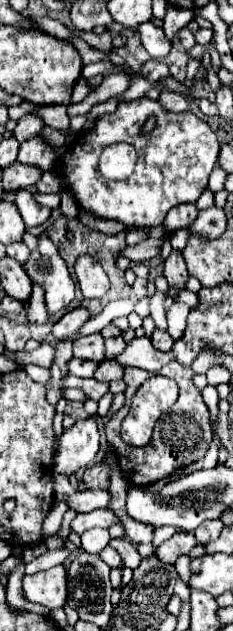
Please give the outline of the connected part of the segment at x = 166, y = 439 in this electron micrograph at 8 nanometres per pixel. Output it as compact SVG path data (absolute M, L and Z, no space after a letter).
M169 362L167 366L163 366L161 374L167 376L167 378L173 378L179 384L179 400L175 402L175 406L169 412L165 412L157 420L155 436L153 436L153 440L151 440L151 444L147 448L131 448L131 446L123 444L121 436L119 436L119 424L121 424L121 420L125 418L125 414L129 410L129 400L135 396L137 388L139 388L141 368L133 368L133 366L125 368L123 380L127 382L127 390L125 390L127 404L123 406L123 410L117 416L113 416L105 424L107 444L113 448L113 452L117 456L119 468L123 472L123 478L129 480L135 486L149 486L149 484L153 484L153 482L157 482L161 478L171 476L179 468L189 466L189 464L201 460L205 456L205 452L209 450L209 444L211 444L211 438L213 438L211 424L209 424L209 410L207 410L207 406L205 406L205 402L201 398L201 390L191 382L193 370L189 366L181 366L177 362Z

